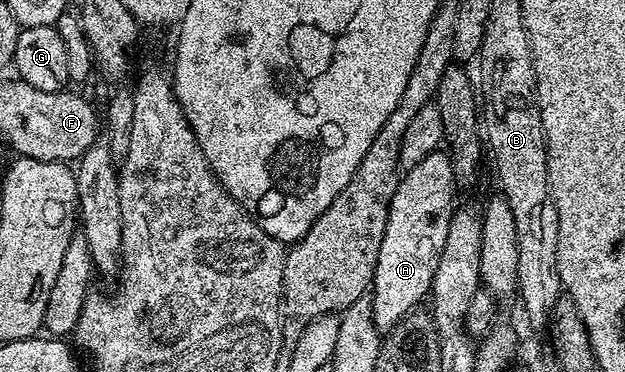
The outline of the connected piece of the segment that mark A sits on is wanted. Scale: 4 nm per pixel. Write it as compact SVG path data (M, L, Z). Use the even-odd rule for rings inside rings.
M437 152L426 160L403 171L390 212L386 220L386 232L378 248L376 271L372 277L370 297L372 315L377 330L394 329L405 316L413 313L420 301L432 289L434 268L438 268L438 256L442 256L442 244L446 244L446 228L450 228L454 201L452 193L458 187L450 168L447 153Z

